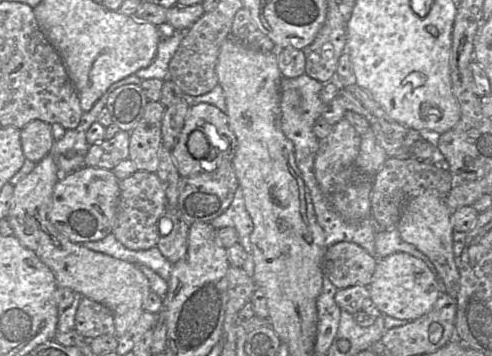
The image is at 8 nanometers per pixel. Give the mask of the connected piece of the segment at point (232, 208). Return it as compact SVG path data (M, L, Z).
M240 186L236 189L234 198L230 206L218 217L210 221L215 228L233 227L238 234L238 243L240 243L245 252L246 259L243 264L243 270L250 276L254 276L253 250L250 241L250 235L253 231L253 221L246 209L243 190Z

